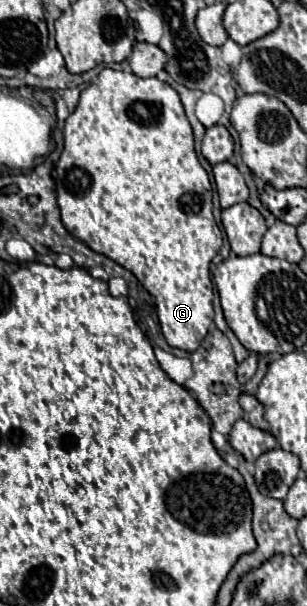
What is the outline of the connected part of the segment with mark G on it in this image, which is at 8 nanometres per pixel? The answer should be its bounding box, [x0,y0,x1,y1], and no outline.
[55,69,223,353]

